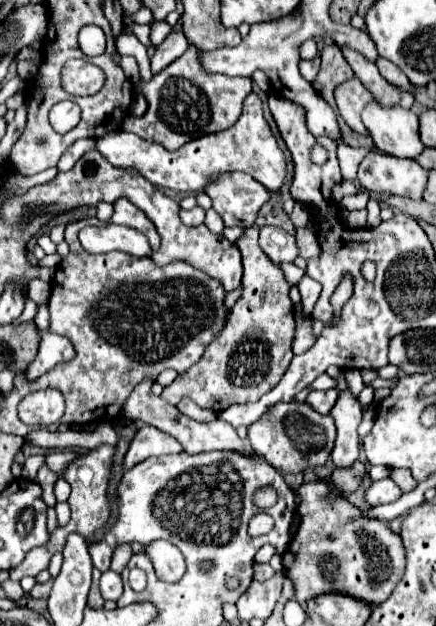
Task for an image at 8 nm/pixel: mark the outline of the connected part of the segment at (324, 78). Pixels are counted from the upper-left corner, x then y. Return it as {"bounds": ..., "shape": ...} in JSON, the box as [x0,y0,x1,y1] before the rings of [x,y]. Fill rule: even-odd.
{"bounds":[313,45,355,111],"shape":[[[329,45],[321,51],[321,71],[319,71],[319,77],[315,79],[313,87],[319,91],[319,95],[337,111],[337,105],[335,105],[335,97],[333,97],[333,91],[337,85],[345,83],[347,79],[355,77],[353,69],[349,67],[349,63],[343,59],[341,51],[337,45]]]}

